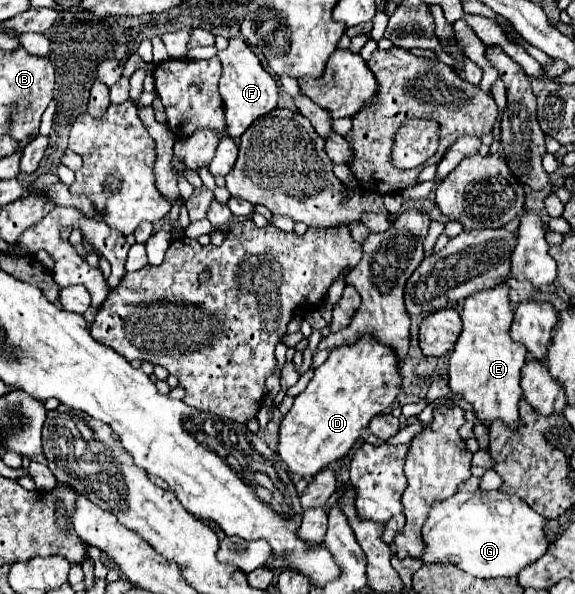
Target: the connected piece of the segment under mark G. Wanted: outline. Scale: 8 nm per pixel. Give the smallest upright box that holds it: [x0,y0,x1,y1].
[421,490,547,578]

